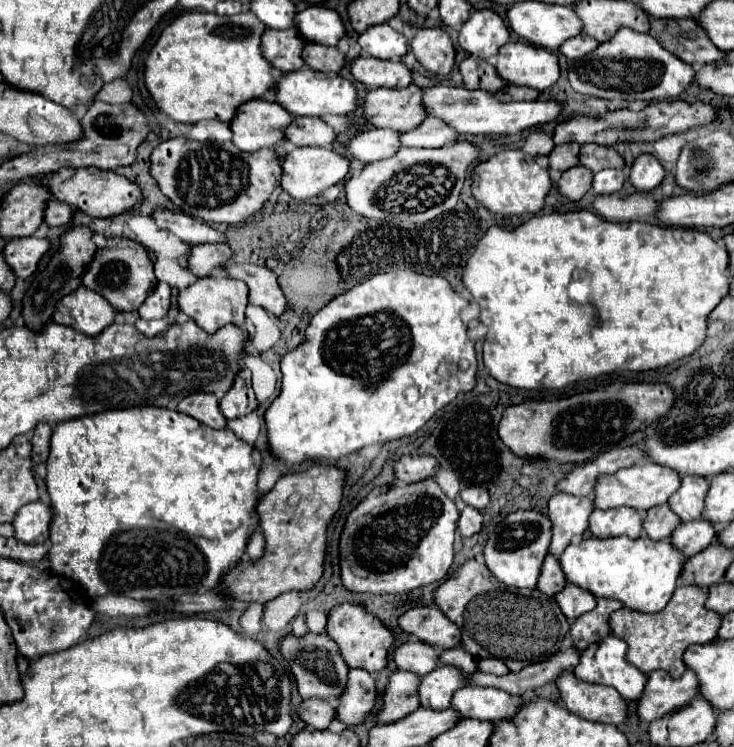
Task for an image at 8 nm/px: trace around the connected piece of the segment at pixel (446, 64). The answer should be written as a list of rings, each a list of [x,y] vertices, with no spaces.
[[[424,28],[418,30],[410,42],[410,48],[416,60],[434,74],[448,76],[454,66],[456,50],[450,36],[442,28]]]

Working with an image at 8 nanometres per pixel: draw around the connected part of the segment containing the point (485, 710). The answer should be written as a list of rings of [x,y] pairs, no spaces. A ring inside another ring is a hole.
[[[464,686],[454,692],[450,708],[456,710],[462,718],[498,722],[502,718],[510,718],[520,704],[522,698],[510,696],[496,688]]]

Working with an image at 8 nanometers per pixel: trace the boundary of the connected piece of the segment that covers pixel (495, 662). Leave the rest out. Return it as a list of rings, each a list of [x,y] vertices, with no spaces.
[[[493,658],[480,660],[478,662],[478,669],[480,671],[493,673],[498,676],[510,672],[508,667],[504,664],[504,662],[502,662],[502,660]]]

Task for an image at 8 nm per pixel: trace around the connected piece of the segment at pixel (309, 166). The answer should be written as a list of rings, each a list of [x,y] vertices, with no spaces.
[[[296,148],[282,158],[282,190],[296,200],[310,200],[318,196],[324,188],[330,188],[346,178],[348,160],[334,150],[324,148]]]

